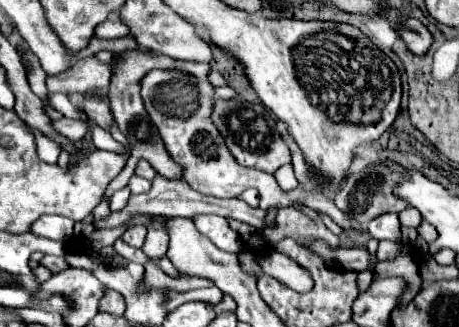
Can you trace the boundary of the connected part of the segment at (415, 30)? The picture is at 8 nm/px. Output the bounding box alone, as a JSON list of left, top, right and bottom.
[397,19,433,55]

